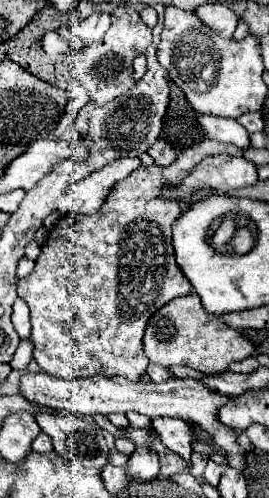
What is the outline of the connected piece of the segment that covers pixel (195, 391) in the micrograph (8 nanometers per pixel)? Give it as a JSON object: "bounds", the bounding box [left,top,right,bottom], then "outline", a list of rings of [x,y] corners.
{"bounds":[20,372,246,471],"outline":[[[26,372],[20,378],[20,394],[36,404],[54,408],[56,412],[70,412],[70,414],[126,414],[128,410],[134,410],[138,414],[146,414],[150,418],[156,416],[170,416],[170,418],[180,418],[192,424],[202,426],[204,430],[212,435],[214,442],[226,452],[226,459],[231,467],[243,471],[245,468],[246,452],[238,444],[238,432],[232,428],[222,428],[222,422],[218,420],[218,412],[222,406],[226,406],[232,396],[222,396],[220,392],[210,392],[210,388],[202,386],[198,380],[190,378],[168,378],[170,382],[154,384],[154,382],[130,382],[126,378],[106,378],[106,376],[94,376],[86,380],[64,380],[50,376],[46,372],[30,374]]]}

